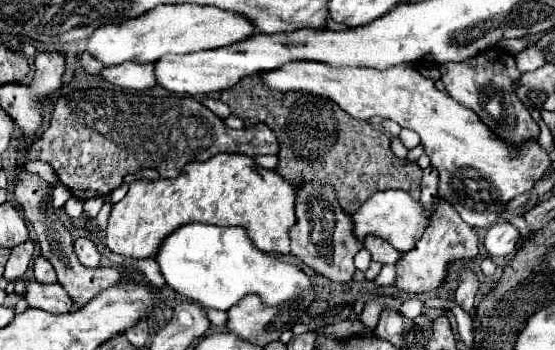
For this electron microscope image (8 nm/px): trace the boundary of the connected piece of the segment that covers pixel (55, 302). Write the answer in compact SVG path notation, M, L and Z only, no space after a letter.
M32 281L24 293L24 299L28 301L30 307L34 309L42 309L48 313L68 313L72 311L72 299L68 297L68 293L60 287L60 283L36 283Z

